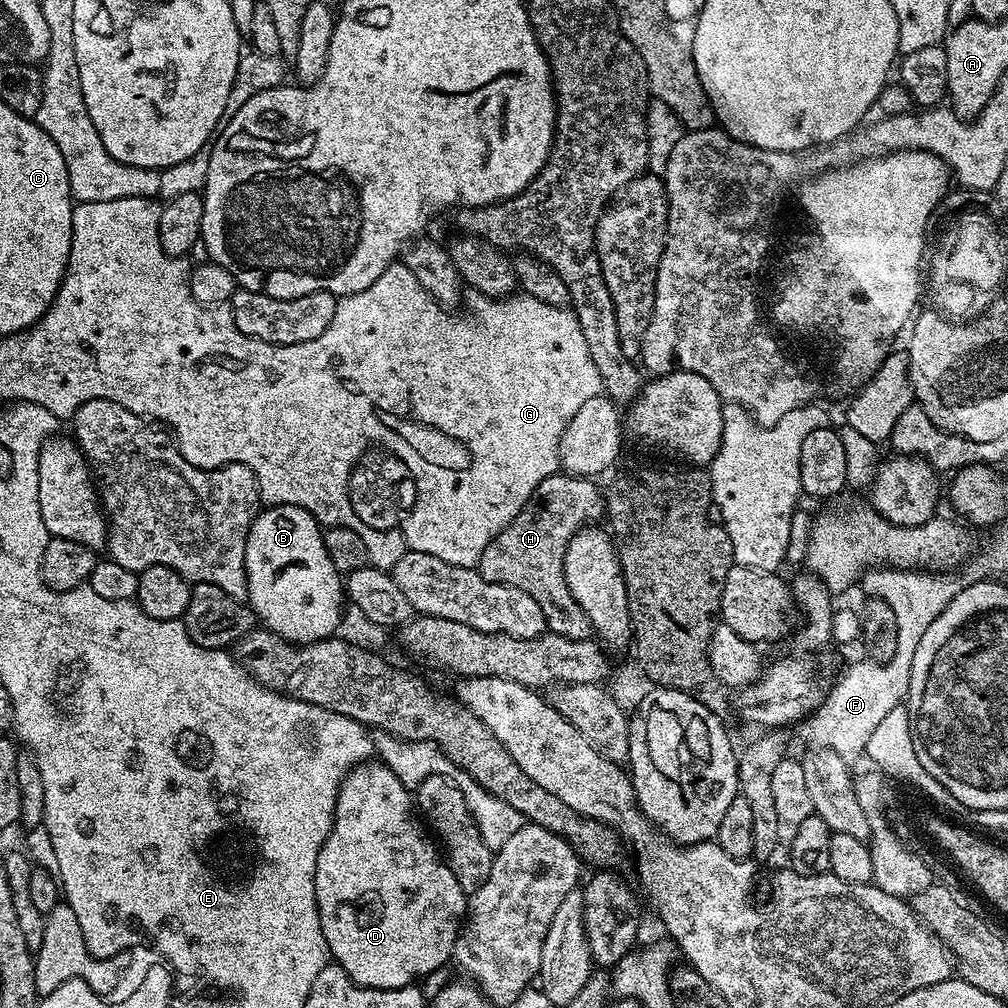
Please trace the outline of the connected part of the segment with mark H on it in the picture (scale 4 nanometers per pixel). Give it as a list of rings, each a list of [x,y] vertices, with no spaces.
[[[557,474],[546,478],[537,488],[535,495],[531,496],[528,504],[513,520],[505,526],[481,554],[478,571],[482,578],[490,582],[499,584],[509,584],[515,588],[520,588],[538,606],[544,615],[544,622],[549,632],[557,632],[560,636],[565,636],[571,640],[591,640],[594,633],[592,624],[584,616],[582,606],[573,604],[572,595],[566,586],[564,577],[564,559],[566,558],[566,546],[575,532],[581,528],[591,525],[593,522],[605,515],[606,496],[599,488],[595,479],[586,476],[570,476],[567,474]]]

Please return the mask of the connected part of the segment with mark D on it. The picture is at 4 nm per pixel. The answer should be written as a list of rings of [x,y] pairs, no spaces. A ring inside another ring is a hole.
[[[379,762],[357,764],[342,782],[340,793],[336,799],[336,813],[332,819],[332,829],[318,854],[314,886],[316,887],[316,905],[320,915],[320,925],[322,934],[326,938],[329,957],[339,964],[342,970],[346,970],[346,974],[354,983],[361,984],[364,988],[406,988],[413,982],[430,975],[434,970],[445,967],[452,960],[452,951],[466,915],[469,897],[462,890],[462,886],[458,886],[458,878],[454,878],[447,859],[441,855],[433,837],[426,831],[425,825],[414,807],[413,793],[405,784],[398,782],[394,770],[390,770],[385,764]]]

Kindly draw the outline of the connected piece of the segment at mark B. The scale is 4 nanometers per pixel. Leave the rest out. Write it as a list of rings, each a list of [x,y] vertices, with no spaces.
[[[273,504],[265,507],[256,513],[254,522],[248,531],[246,538],[246,578],[248,579],[248,598],[247,603],[256,614],[256,619],[268,631],[278,634],[283,640],[288,640],[294,645],[316,644],[320,640],[327,640],[337,635],[336,627],[340,624],[340,615],[344,612],[344,604],[346,608],[346,588],[342,583],[342,573],[335,568],[334,563],[327,554],[326,546],[323,545],[324,533],[322,526],[309,514],[306,510],[302,510],[298,506],[290,506],[289,504]]]

